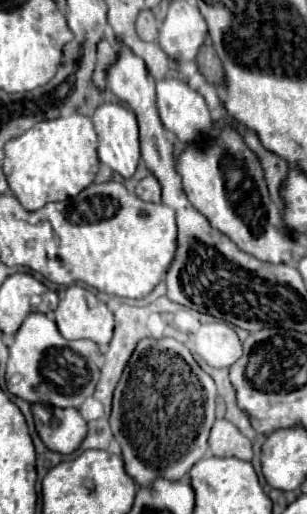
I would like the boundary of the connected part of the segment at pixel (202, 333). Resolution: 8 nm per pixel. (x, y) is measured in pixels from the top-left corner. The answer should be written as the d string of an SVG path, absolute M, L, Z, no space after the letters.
M227 323L201 325L195 333L195 349L211 367L231 367L243 355L241 341Z

